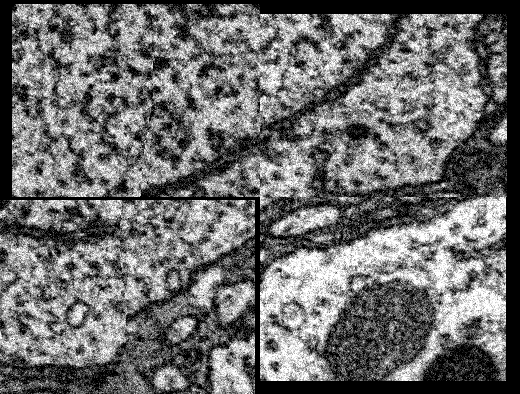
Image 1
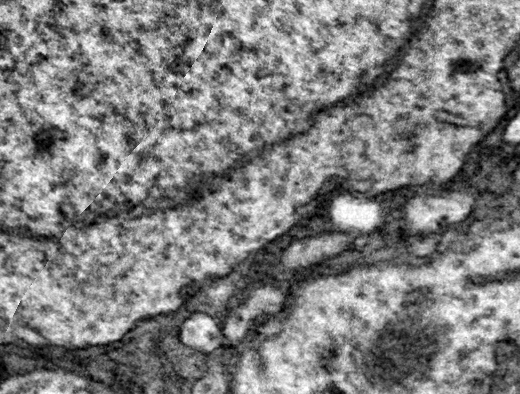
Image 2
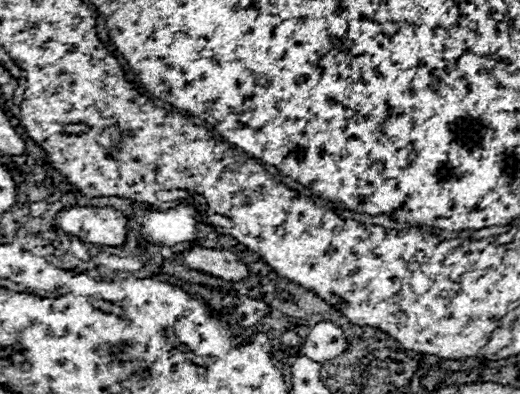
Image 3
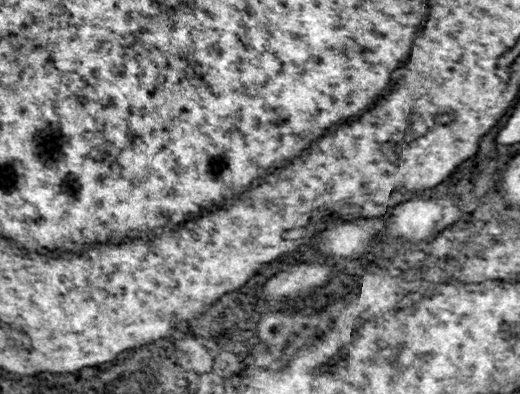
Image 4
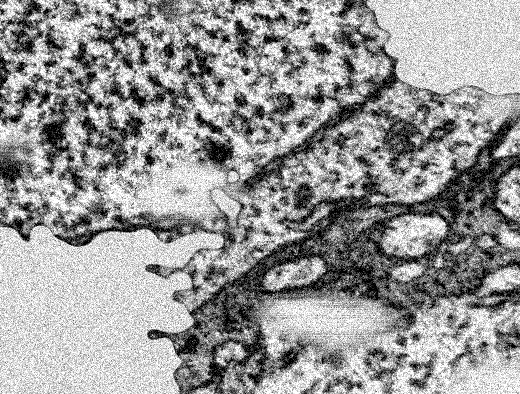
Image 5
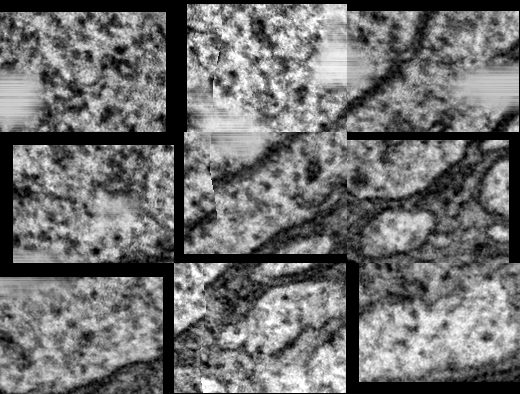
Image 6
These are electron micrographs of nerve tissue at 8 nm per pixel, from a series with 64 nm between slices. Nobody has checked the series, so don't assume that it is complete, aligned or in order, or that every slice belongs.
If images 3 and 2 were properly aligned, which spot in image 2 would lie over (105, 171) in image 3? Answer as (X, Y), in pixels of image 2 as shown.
(420, 162)

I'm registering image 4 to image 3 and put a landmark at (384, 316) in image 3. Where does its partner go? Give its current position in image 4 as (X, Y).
(132, 328)

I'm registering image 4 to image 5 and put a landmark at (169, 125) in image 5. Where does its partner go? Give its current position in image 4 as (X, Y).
(166, 137)

